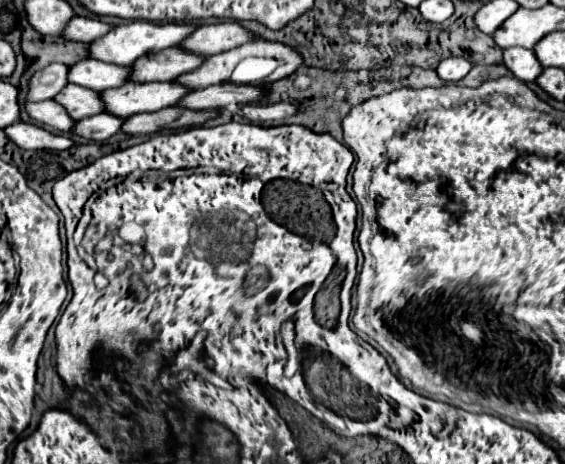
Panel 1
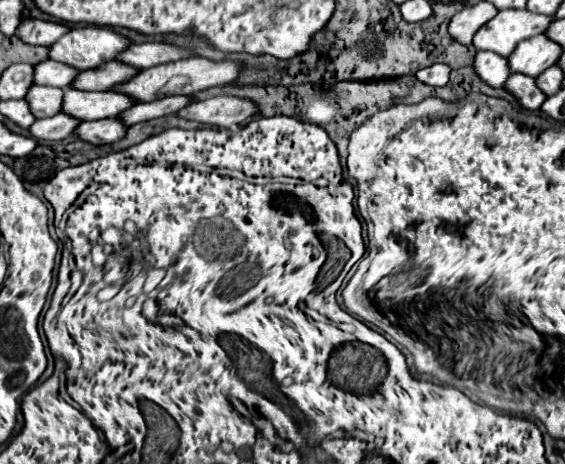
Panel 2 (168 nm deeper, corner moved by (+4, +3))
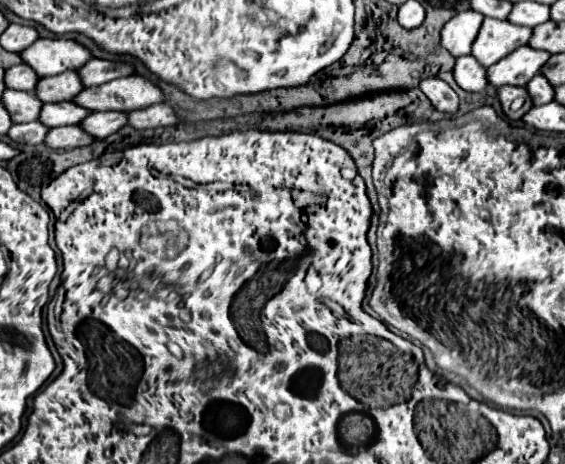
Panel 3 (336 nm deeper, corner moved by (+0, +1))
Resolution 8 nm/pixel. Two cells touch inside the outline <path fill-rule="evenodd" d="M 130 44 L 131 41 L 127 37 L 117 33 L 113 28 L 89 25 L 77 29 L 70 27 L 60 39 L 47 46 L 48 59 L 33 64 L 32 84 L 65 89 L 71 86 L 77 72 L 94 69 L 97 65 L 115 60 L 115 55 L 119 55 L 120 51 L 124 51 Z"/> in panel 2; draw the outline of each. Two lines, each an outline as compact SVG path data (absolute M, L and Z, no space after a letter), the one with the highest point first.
M100 26L69 28L60 39L47 46L48 60L79 71L115 60L131 41L115 29Z
M46 59L33 64L33 85L43 85L65 89L71 86L73 77L76 77L77 70L70 66L64 66Z

